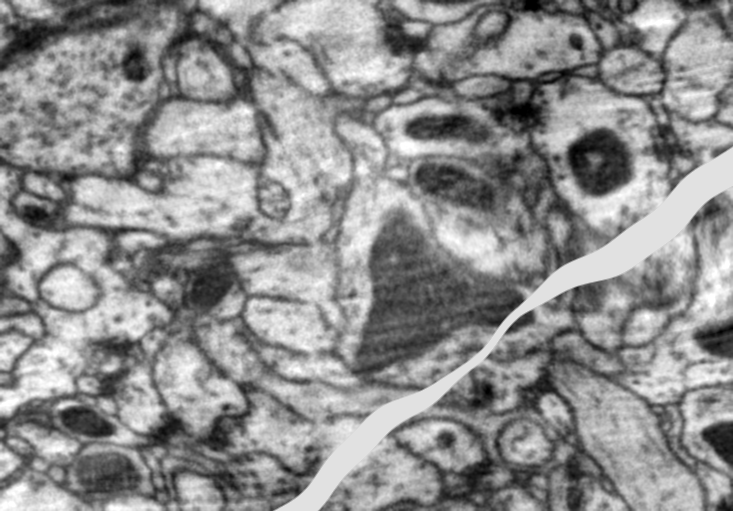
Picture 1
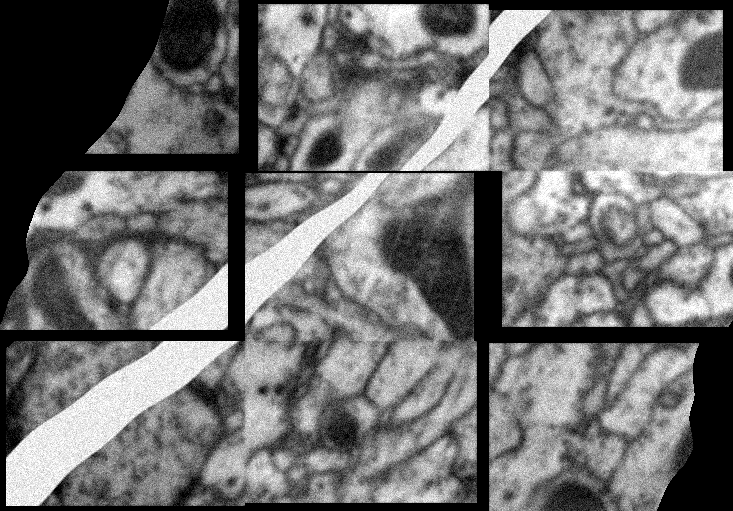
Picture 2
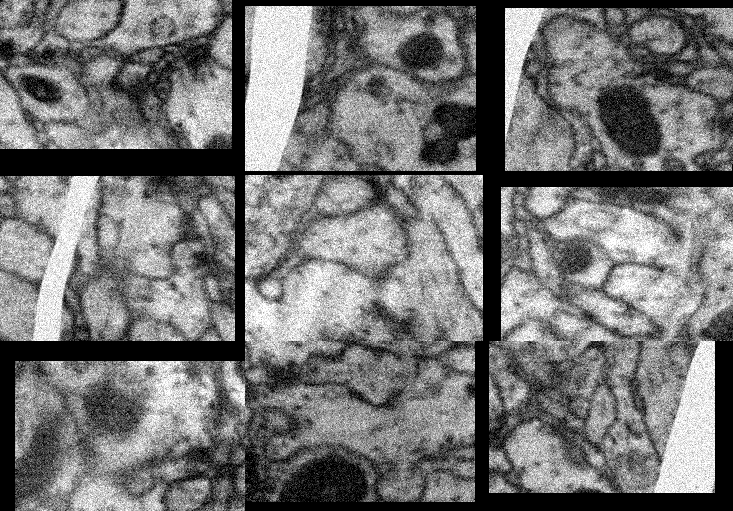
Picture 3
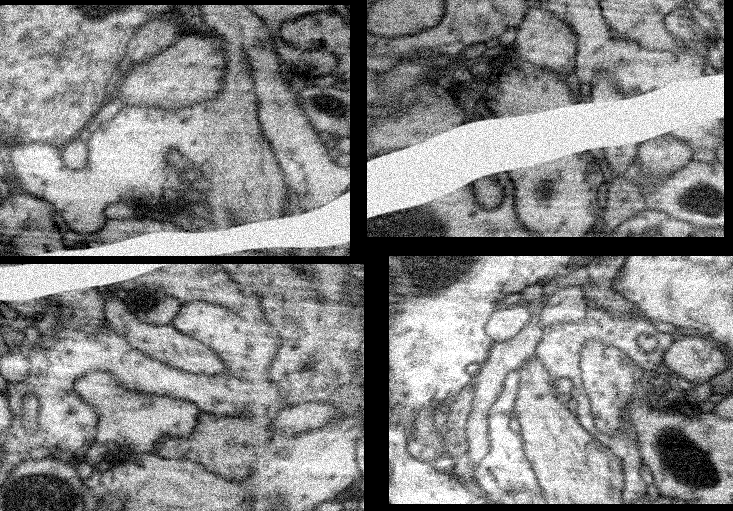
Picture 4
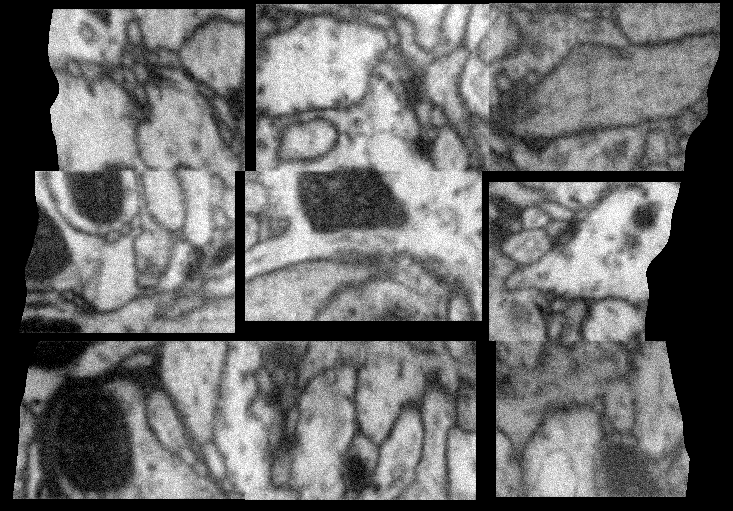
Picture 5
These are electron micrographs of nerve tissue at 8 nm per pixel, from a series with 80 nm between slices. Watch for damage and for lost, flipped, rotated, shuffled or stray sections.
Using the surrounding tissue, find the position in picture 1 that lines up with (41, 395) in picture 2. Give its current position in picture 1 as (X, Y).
(55, 55)

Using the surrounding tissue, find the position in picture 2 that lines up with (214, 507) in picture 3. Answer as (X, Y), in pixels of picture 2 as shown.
(551, 137)

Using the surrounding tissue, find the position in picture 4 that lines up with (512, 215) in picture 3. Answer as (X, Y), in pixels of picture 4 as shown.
(60, 238)

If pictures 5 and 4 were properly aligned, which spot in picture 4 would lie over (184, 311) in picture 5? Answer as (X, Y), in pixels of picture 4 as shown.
(247, 73)

